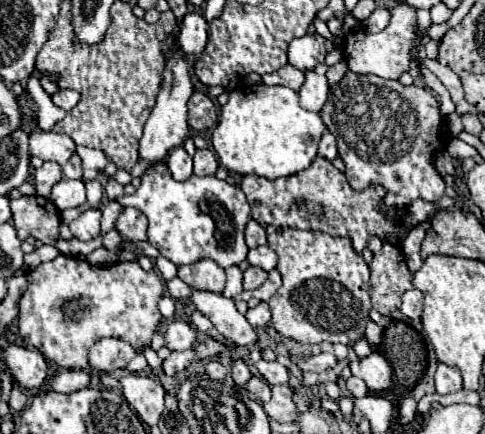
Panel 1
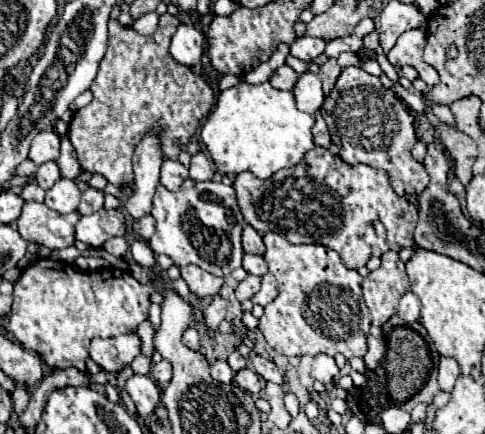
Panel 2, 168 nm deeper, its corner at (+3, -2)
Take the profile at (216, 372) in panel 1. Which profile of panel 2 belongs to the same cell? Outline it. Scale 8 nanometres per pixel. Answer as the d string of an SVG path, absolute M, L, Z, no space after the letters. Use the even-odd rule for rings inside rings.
M216 361L212 363L212 377L220 383L230 383L234 379L234 371L226 361Z

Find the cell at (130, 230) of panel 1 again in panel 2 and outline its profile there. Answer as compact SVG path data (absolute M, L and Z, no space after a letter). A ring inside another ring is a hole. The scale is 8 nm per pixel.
M152 215L142 217L140 221L132 221L130 231L132 231L136 237L144 237L144 241L146 241L146 239L150 239L152 233L156 231L156 221L154 221Z

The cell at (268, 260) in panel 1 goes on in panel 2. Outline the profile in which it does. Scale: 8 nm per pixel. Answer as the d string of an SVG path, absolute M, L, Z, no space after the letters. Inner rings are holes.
M246 253L242 267L244 267L248 273L258 275L258 277L262 277L264 273L268 273L268 265L266 265L264 257L260 257L260 255L248 255L248 253Z

